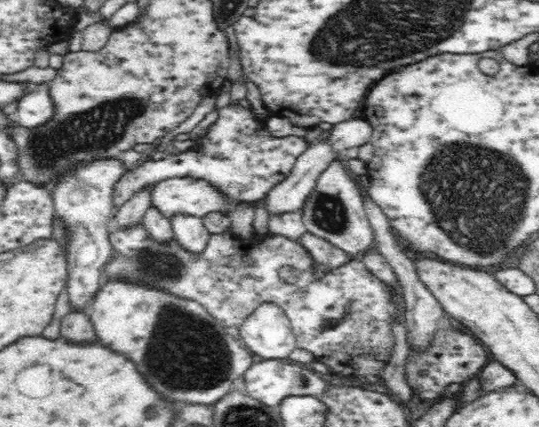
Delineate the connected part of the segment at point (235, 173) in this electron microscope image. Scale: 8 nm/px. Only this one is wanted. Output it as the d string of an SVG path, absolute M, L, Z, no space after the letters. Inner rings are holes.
M240 103L218 110L217 120L199 141L204 154L182 153L182 162L178 162L178 154L168 155L160 160L145 159L134 169L126 171L114 183L113 194L110 196L114 208L128 202L142 188L156 185L162 180L184 177L204 180L210 187L219 190L229 202L256 205L267 197L274 186L285 180L297 158L311 145L304 137L272 136L264 123Z

